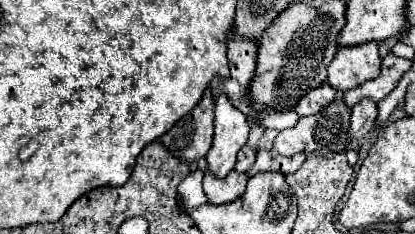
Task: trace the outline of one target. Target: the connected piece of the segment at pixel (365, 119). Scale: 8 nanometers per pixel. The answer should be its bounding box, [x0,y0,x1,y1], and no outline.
[349,98,377,140]

